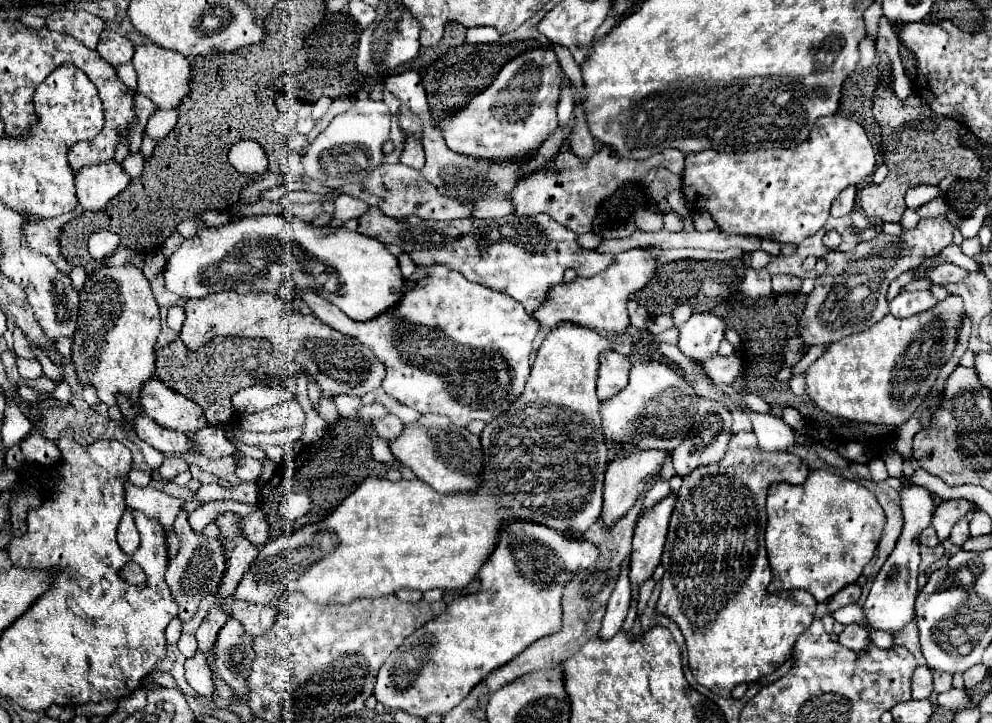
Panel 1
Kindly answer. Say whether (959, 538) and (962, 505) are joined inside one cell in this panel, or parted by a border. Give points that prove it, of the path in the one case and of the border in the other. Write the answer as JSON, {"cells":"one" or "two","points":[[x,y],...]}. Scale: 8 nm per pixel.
{"cells":"two","points":[[949,539],[952,527],[960,519],[965,518]]}

